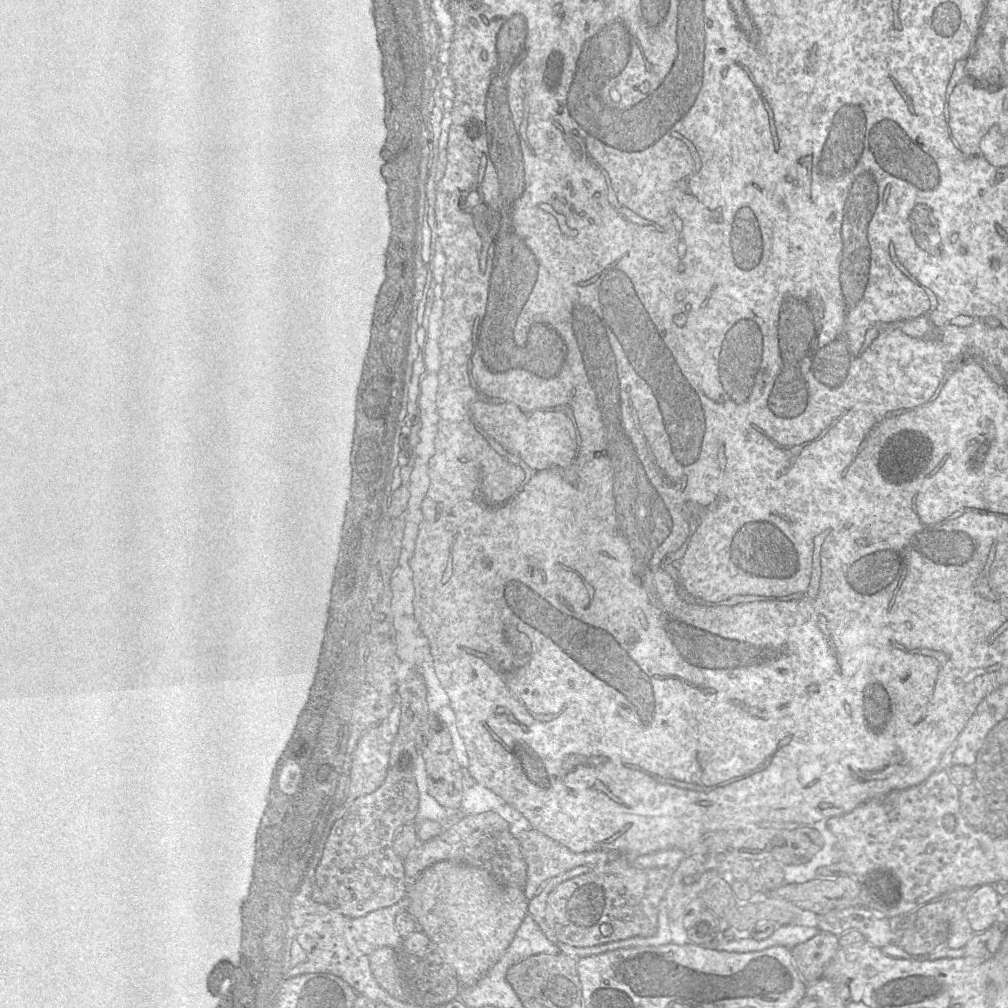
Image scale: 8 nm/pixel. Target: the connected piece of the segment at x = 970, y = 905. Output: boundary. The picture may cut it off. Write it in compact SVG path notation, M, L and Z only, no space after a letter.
M993 884L974 889L965 902L966 916L974 933L982 933L997 923L1000 895Z

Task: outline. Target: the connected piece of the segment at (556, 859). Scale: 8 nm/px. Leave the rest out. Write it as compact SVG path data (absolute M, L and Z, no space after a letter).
M535 828L509 829L509 832L519 841L523 857L527 864L527 882L523 892L527 900L531 900L550 879L570 871L578 866L599 866L615 860L619 854L612 851L590 851L575 853L566 846L544 835Z

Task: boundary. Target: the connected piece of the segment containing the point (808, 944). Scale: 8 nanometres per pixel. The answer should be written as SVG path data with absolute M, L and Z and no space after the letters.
M819 932L791 949L794 964L806 984L822 977L825 968L833 960L839 948L839 936Z

